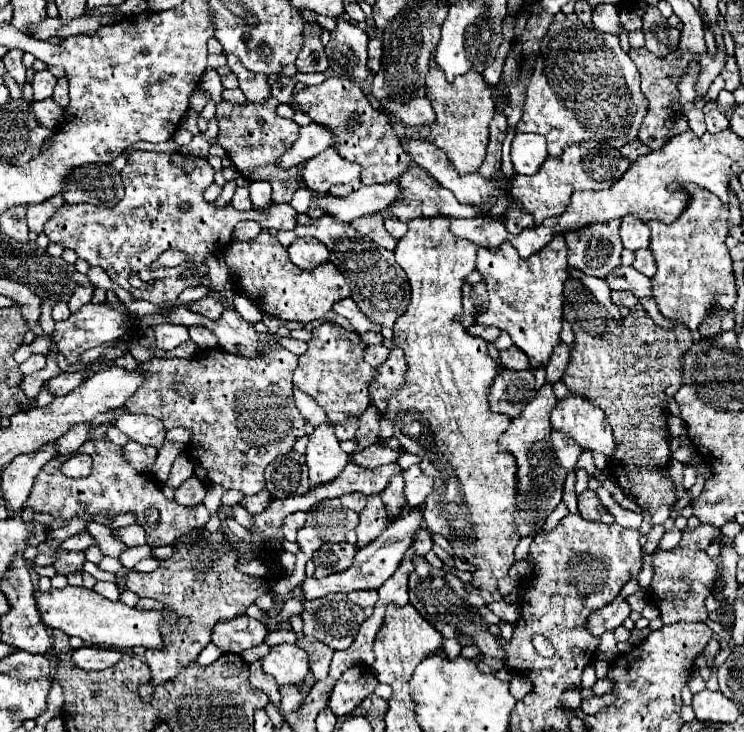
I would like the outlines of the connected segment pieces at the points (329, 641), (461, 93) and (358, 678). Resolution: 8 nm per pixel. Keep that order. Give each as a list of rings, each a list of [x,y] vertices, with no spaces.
[[[330,593],[326,597],[306,601],[304,609],[306,609],[306,613],[302,617],[304,619],[304,635],[316,637],[318,641],[326,643],[330,649],[346,649],[354,641],[358,627],[366,621],[364,609],[354,605],[352,601],[348,601],[344,593]]]
[[[432,61],[430,75],[426,77],[426,89],[428,89],[428,99],[432,101],[432,107],[436,111],[436,125],[426,131],[424,139],[434,143],[438,149],[446,153],[452,169],[458,175],[476,173],[486,157],[488,125],[494,115],[490,87],[486,87],[482,75],[476,71],[460,75],[454,79],[454,83],[448,83],[444,73]]]
[[[352,667],[336,681],[328,699],[328,707],[334,715],[350,715],[362,703],[362,699],[374,693],[376,683],[378,681],[368,667]]]

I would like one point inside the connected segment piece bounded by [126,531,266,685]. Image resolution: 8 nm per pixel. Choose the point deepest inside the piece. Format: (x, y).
(201, 585)

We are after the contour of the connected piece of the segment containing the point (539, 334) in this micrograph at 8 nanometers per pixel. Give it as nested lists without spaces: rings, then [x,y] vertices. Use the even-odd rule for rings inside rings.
[[[554,237],[544,249],[540,249],[530,259],[520,259],[512,243],[504,241],[496,249],[482,247],[478,251],[478,271],[486,281],[490,305],[486,315],[482,315],[484,325],[494,325],[500,331],[506,331],[514,345],[522,349],[528,359],[530,367],[546,367],[552,351],[560,345],[560,331],[562,331],[562,285],[568,279],[566,267],[566,253],[568,247],[564,237]]]

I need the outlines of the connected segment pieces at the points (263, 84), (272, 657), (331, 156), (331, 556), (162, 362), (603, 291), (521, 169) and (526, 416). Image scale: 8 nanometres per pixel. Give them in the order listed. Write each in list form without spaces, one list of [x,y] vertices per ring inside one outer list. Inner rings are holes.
[[[226,55],[226,57],[228,57],[228,65],[230,65],[232,73],[238,77],[240,89],[248,101],[264,103],[266,99],[270,99],[272,89],[268,83],[268,75],[254,75],[238,61],[238,57],[234,57],[234,55]]]
[[[276,645],[262,657],[262,669],[272,673],[278,685],[300,685],[308,675],[308,653],[296,645]]]
[[[336,147],[324,149],[320,155],[306,161],[302,173],[302,181],[314,193],[328,193],[328,189],[336,183],[350,183],[360,177],[362,167],[338,155]]]
[[[326,543],[314,553],[312,561],[316,565],[316,577],[324,577],[336,571],[344,571],[352,565],[352,559],[356,555],[356,547],[352,543]]]
[[[284,347],[280,351],[276,349],[264,353],[264,357],[258,359],[244,359],[222,349],[214,353],[200,351],[192,359],[150,359],[146,363],[146,369],[150,369],[154,377],[150,377],[150,381],[146,381],[146,385],[142,385],[142,389],[138,389],[138,393],[134,393],[130,401],[126,401],[126,409],[158,417],[166,425],[166,429],[190,429],[192,437],[184,455],[190,457],[190,463],[194,465],[194,477],[204,485],[220,485],[224,491],[238,489],[244,495],[256,495],[266,487],[264,469],[268,467],[268,463],[278,455],[290,453],[298,437],[310,435],[314,431],[314,427],[298,413],[292,399],[292,373],[296,365],[298,357]],[[178,377],[184,379],[182,389],[170,389],[170,385]]]
[[[568,267],[568,273],[570,273],[570,277],[574,277],[574,279],[578,279],[602,305],[606,305],[608,307],[608,311],[612,313],[612,317],[616,319],[616,321],[620,321],[622,319],[622,315],[618,313],[618,309],[616,309],[616,305],[610,301],[610,289],[608,289],[608,285],[606,285],[606,281],[604,279],[598,279],[598,277],[590,277],[590,275],[584,275],[582,271],[578,271],[578,269],[574,269],[574,267]]]
[[[518,131],[512,141],[510,155],[512,155],[512,163],[514,163],[516,173],[534,175],[538,171],[538,167],[542,165],[542,159],[548,157],[546,139],[542,135]]]
[[[546,381],[538,395],[524,407],[524,411],[516,419],[512,419],[510,427],[498,441],[500,449],[510,451],[518,461],[518,513],[514,513],[514,521],[518,521],[518,531],[522,533],[522,537],[528,535],[534,527],[542,527],[546,517],[562,499],[566,469],[558,465],[550,439],[550,411],[556,407],[556,403],[558,399],[554,397],[554,385]]]

